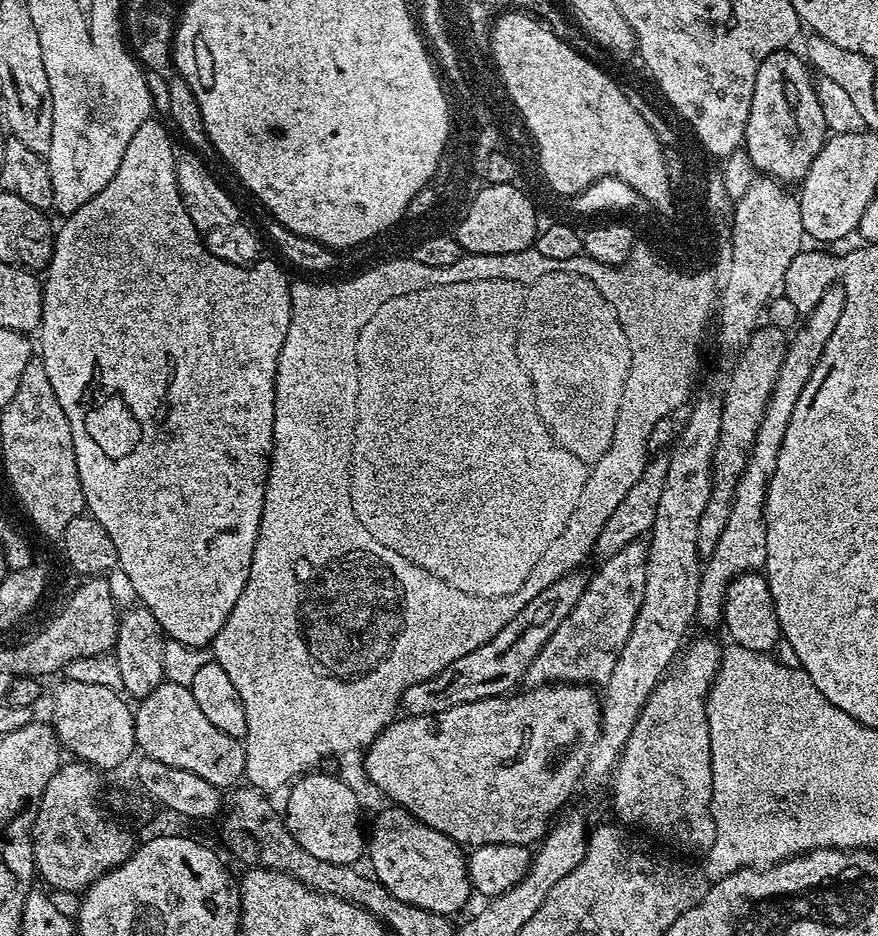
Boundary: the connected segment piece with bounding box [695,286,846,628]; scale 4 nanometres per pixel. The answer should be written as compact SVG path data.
M833 286L819 293L815 300L816 305L806 312L802 323L791 333L782 370L778 370L774 390L766 402L766 414L762 414L762 426L758 426L758 438L748 455L746 470L736 483L726 530L722 530L718 546L714 546L700 573L695 623L704 628L712 628L723 621L726 594L732 581L747 572L760 572L766 562L764 507L770 478L778 466L782 438L786 438L786 426L790 426L790 414L794 414L798 394L802 394L806 382L810 382L810 374L814 374L814 366L818 366L818 358L822 358L822 350L826 350L826 342L830 342L830 334L834 334L834 326L838 326L838 318L842 318L846 294L843 288Z

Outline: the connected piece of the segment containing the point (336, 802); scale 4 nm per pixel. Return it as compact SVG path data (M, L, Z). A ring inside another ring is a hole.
M321 770L305 774L291 785L292 793L288 796L288 805L282 811L284 825L288 827L288 833L306 850L306 854L314 854L314 858L322 858L322 862L334 862L335 864L355 865L359 856L366 852L366 832L360 829L360 800L356 792L348 784L343 784L336 776L327 776Z

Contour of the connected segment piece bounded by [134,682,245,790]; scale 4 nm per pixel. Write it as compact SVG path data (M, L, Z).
M159 684L137 704L140 705L134 708L136 747L147 759L190 770L190 774L206 778L206 782L221 790L231 789L245 779L243 743L218 730L202 714L189 685Z

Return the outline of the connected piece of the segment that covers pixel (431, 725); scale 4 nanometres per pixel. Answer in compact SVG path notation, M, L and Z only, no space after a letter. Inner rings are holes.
M561 682L559 684L528 686L523 690L525 692L516 690L503 696L482 698L478 702L466 702L462 706L450 706L450 710L442 710L442 714L434 714L433 716L405 715L403 718L393 720L388 727L383 728L376 735L374 742L368 745L363 753L363 756L365 755L364 772L368 775L369 782L378 791L385 792L392 799L389 801L395 807L404 808L426 826L446 834L446 838L450 838L455 844L467 846L469 849L486 846L487 844L526 844L532 846L537 842L543 841L550 827L550 821L565 807L563 804L567 802L572 791L579 784L582 784L584 780L584 771L590 762L590 754L600 740L602 700L597 693L596 696L592 693L595 691L587 684L566 684Z

